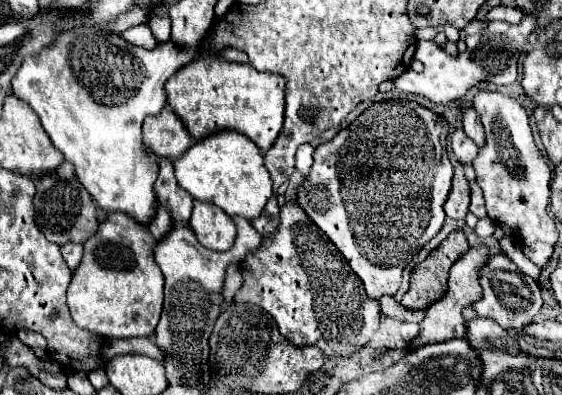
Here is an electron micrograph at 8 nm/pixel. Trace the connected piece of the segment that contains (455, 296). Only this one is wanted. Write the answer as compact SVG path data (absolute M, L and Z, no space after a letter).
M475 245L471 247L453 267L449 273L449 289L443 295L443 299L435 301L427 311L423 321L419 323L419 339L415 339L415 343L407 343L405 349L417 347L417 345L429 345L429 343L443 343L449 339L457 339L465 335L465 319L461 315L461 311L471 305L473 301L477 301L481 297L481 285L479 285L479 269L485 265L489 255L489 249L485 245Z

